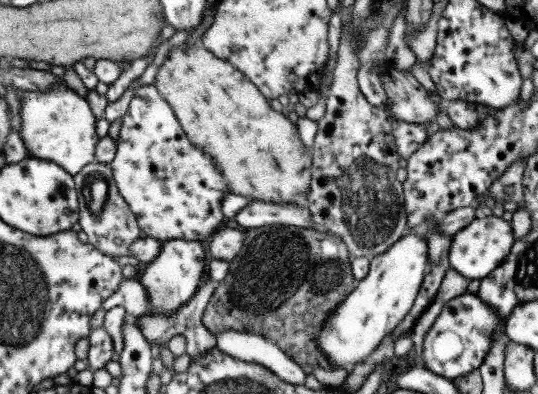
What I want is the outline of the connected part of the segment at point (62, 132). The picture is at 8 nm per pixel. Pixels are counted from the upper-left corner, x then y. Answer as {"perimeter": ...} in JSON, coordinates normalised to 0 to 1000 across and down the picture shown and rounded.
{"perimeter":[[[123,211],[113,223],[89,236],[41,236],[35,343],[52,396],[99,409],[130,444],[141,444],[158,419],[177,409],[177,373],[184,360],[178,340],[180,297],[158,249],[128,226]]]}

